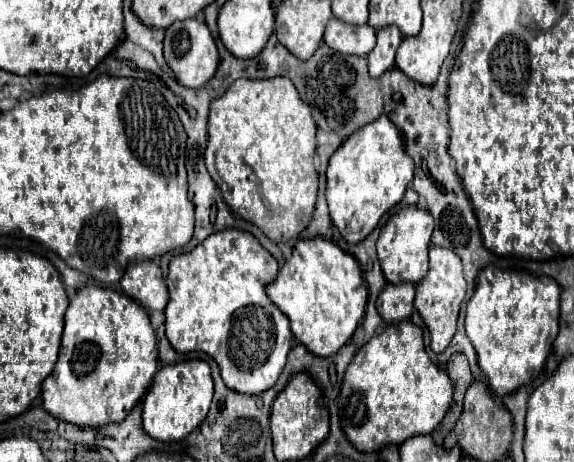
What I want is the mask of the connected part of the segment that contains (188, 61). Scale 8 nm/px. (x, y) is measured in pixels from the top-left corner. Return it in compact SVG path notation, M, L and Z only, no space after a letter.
M184 19L166 29L164 57L166 57L166 63L170 65L170 69L174 71L178 83L182 83L184 87L206 85L208 79L212 79L212 75L216 73L216 67L220 61L216 43L214 43L206 23L198 21L198 19Z

